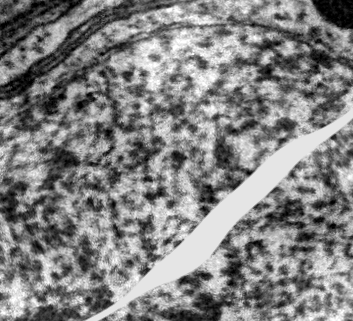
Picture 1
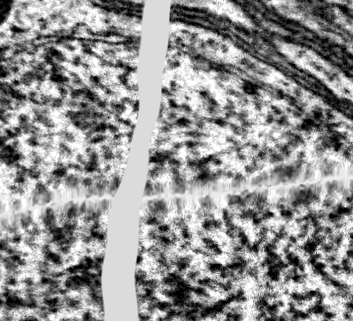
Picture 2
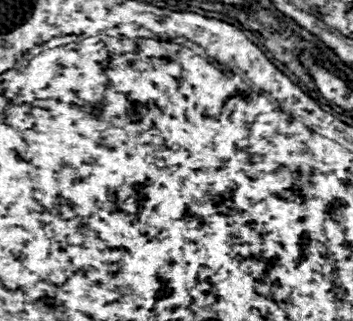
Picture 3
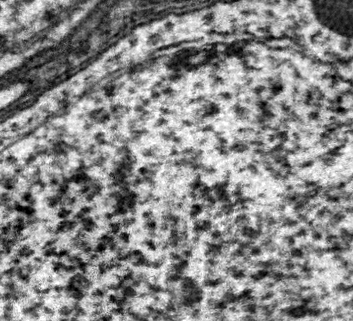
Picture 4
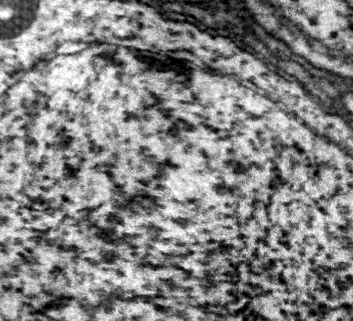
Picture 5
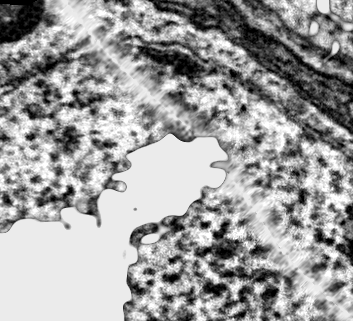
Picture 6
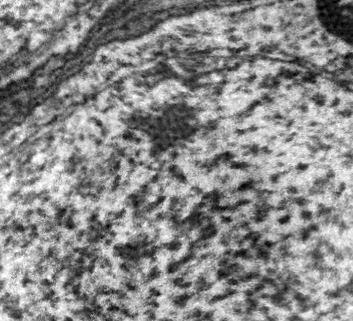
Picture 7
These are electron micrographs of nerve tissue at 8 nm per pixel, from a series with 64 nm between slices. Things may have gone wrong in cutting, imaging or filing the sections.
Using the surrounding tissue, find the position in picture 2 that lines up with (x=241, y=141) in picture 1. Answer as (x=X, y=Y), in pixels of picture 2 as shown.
(x=88, y=151)

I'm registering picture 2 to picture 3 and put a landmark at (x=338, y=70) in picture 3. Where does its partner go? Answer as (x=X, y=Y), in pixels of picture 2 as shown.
(x=348, y=75)

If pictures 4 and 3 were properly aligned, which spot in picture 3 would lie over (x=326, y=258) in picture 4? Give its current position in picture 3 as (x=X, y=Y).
(x=29, y=260)

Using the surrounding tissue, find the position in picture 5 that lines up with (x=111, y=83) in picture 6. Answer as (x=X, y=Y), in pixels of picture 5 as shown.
(x=100, y=81)

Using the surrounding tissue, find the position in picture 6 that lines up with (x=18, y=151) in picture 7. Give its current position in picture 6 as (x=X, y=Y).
(x=334, y=149)

